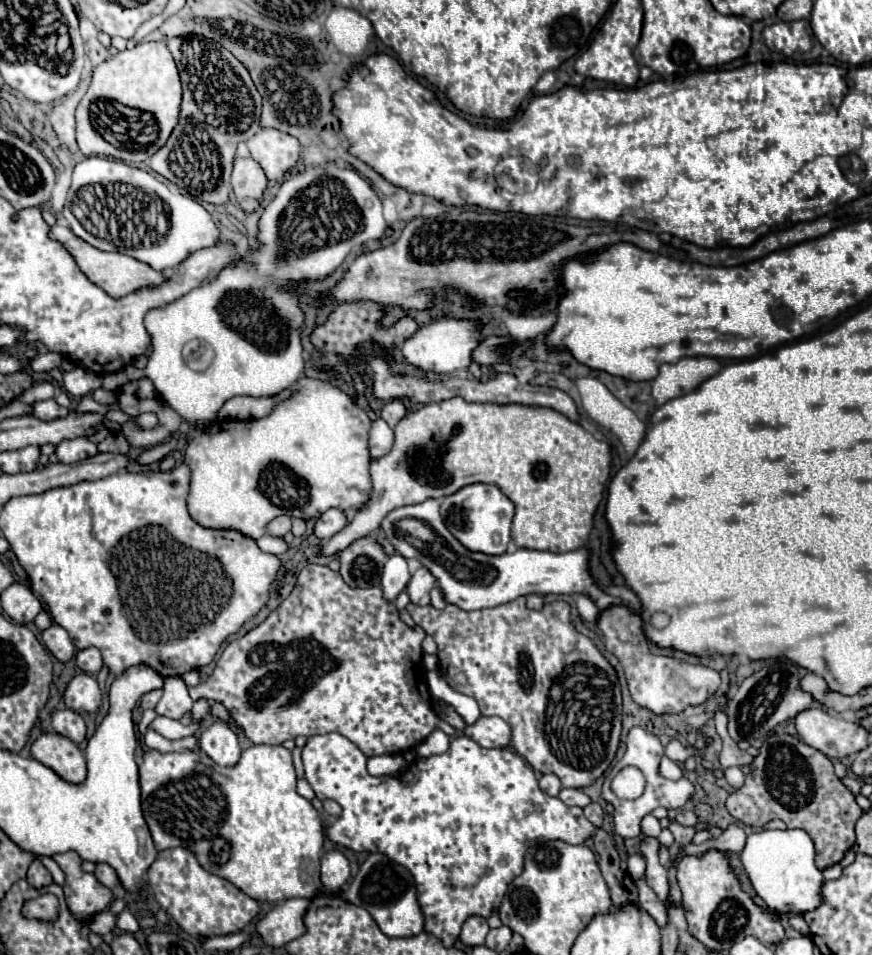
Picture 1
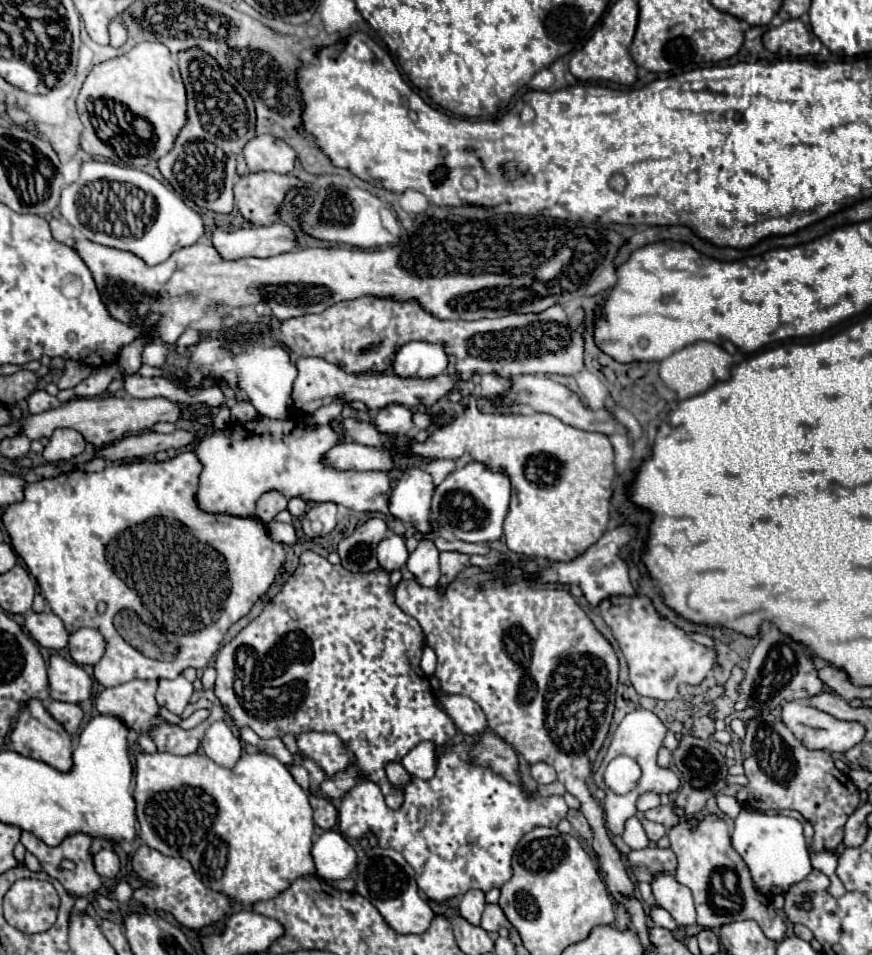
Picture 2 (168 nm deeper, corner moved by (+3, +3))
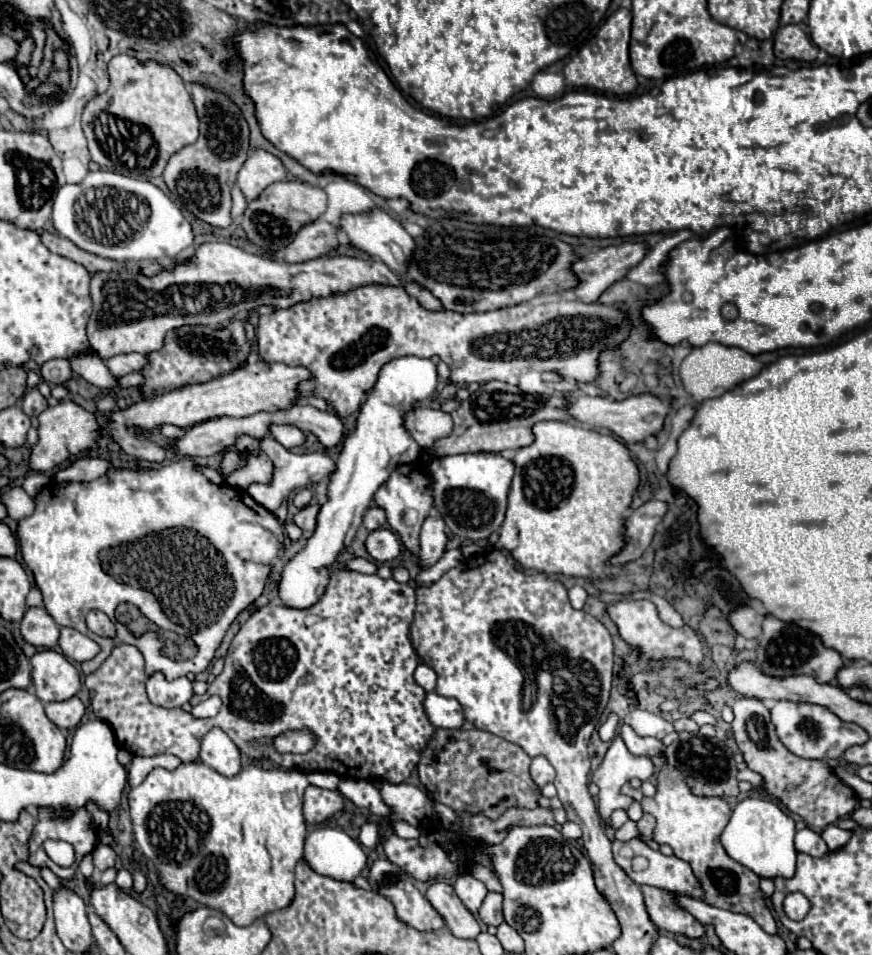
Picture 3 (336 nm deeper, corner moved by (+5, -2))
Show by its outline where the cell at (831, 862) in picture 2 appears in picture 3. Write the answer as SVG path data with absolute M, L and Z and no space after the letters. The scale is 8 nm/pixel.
M804 828L804 830L796 832L794 846L796 846L798 852L810 854L810 856L824 856L824 854L828 854L828 846L822 840L822 836L818 832L810 830L810 828Z

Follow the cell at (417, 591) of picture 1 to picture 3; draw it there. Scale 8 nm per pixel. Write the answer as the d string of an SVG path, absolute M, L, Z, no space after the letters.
M428 516L420 530L420 550L418 556L422 566L432 566L446 550L446 524L440 516Z

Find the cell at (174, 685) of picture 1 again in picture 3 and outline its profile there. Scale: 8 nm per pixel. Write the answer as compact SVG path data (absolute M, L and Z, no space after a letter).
M154 672L146 680L146 692L152 704L162 708L184 706L192 698L192 682L182 676L176 680L166 680L162 672Z

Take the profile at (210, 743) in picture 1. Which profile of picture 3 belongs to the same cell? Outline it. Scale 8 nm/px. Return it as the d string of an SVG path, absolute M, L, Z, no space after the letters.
M212 728L202 738L200 760L222 776L236 776L240 772L240 750L220 728Z

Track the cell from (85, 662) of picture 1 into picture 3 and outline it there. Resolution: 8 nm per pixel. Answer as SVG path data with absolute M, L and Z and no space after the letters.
M62 628L60 630L60 638L58 638L58 646L62 648L62 654L74 662L86 662L92 660L98 654L98 644L94 640L90 640L88 636L80 634L74 628Z

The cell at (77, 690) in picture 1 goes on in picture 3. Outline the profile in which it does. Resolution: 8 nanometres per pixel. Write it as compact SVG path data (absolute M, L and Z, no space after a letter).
M54 650L36 652L30 658L34 694L42 702L60 702L78 694L80 674L68 658Z

